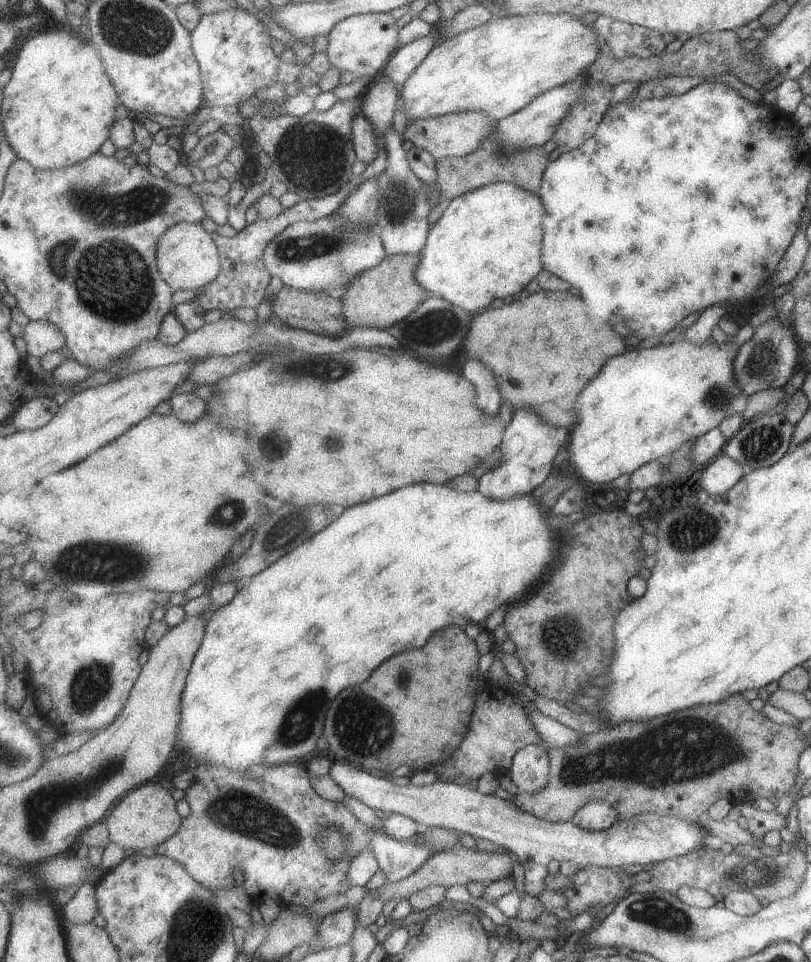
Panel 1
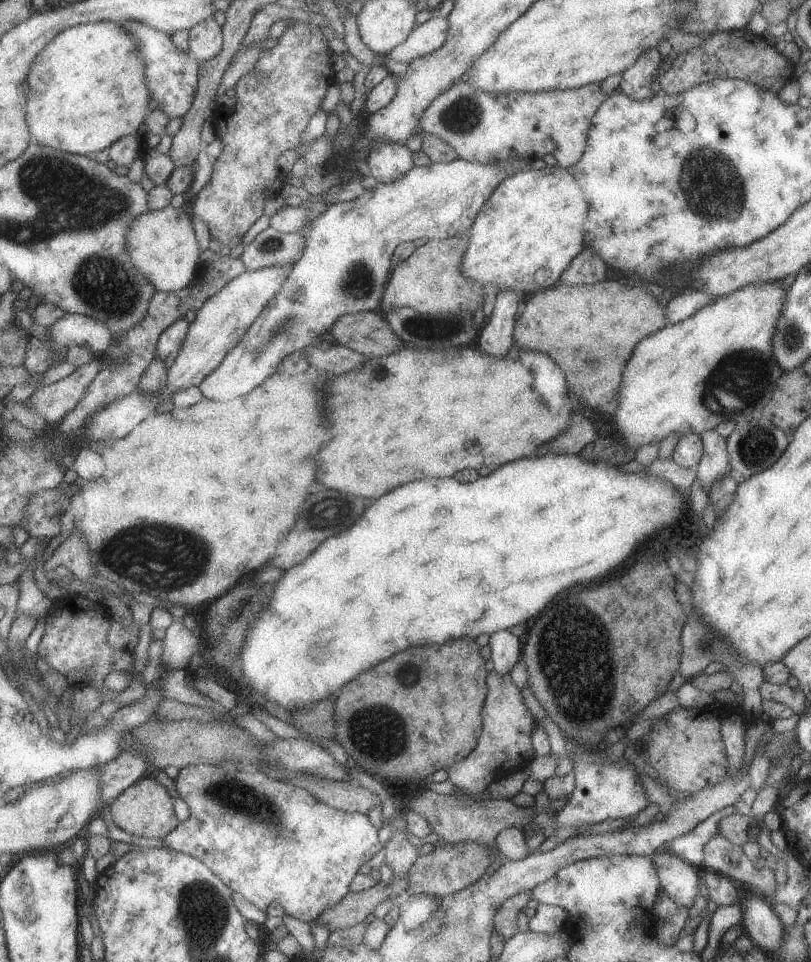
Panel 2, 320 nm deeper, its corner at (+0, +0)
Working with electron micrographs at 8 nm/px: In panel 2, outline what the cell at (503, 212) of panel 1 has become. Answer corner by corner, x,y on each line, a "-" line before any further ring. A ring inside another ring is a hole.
563,167
526,168
507,177
473,225
463,274
484,285
495,283
498,290
513,289
526,296
553,287
585,246
583,222
587,206
586,195
571,170

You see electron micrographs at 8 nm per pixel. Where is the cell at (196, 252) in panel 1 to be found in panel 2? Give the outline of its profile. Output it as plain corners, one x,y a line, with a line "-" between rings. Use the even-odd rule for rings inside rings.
165,207
153,209
137,217
130,226
129,236
126,238
127,252
135,266
145,275
157,291
178,291
189,286
193,276
199,277
201,268
202,250
198,243
193,216
189,216
182,208

